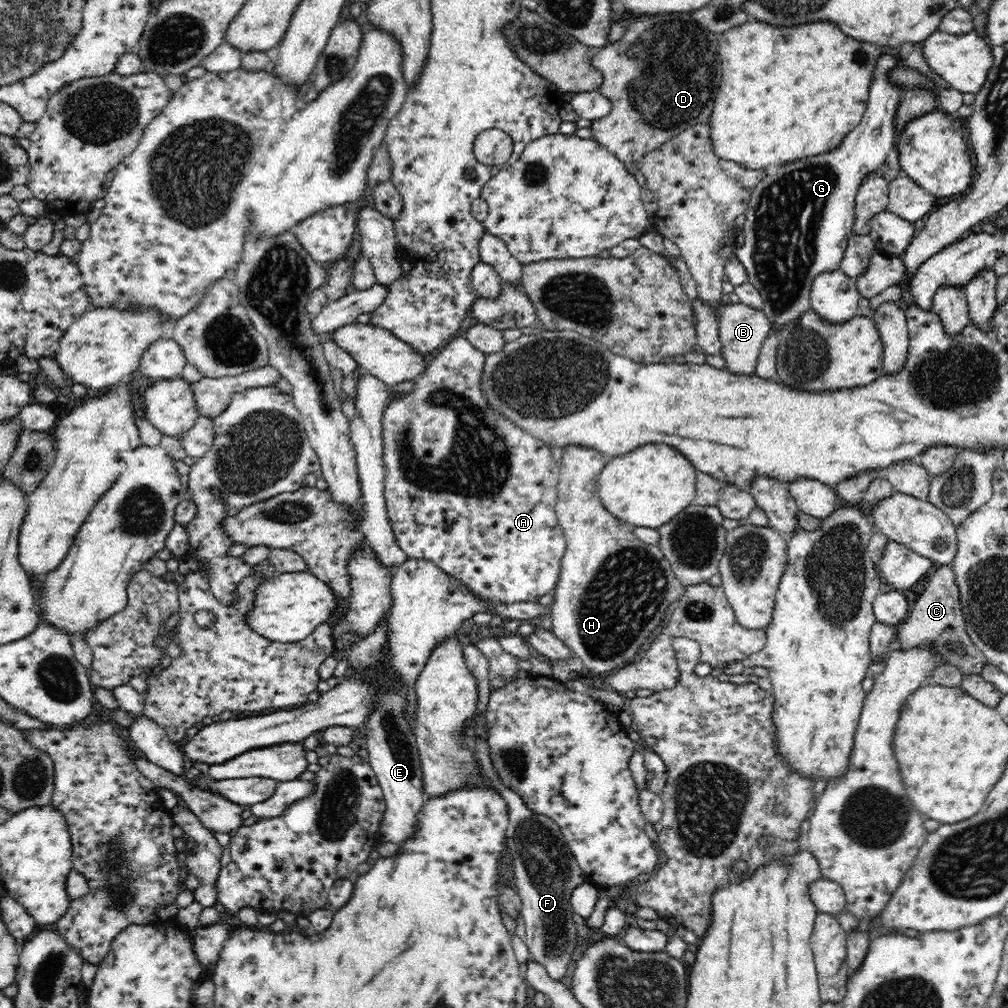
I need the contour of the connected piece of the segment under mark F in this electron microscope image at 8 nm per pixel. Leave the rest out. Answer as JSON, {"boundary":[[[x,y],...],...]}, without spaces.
{"boundary":[[[477,740],[476,749],[476,757],[484,766],[486,781],[504,797],[508,808],[506,846],[510,867],[514,870],[516,891],[522,901],[521,915],[526,933],[524,944],[534,963],[542,965],[550,978],[559,981],[568,971],[572,954],[580,942],[571,894],[577,886],[588,882],[587,876],[571,854],[558,824],[547,816],[528,809],[520,796],[494,775],[488,743]]]}

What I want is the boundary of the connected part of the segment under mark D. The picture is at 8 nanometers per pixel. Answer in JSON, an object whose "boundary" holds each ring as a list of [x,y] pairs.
{"boundary":[[[672,12],[670,14],[656,14],[656,16],[653,14],[652,16],[642,14],[642,16],[637,16],[636,19],[630,20],[624,35],[619,40],[609,42],[607,45],[600,47],[600,51],[591,56],[592,66],[597,68],[604,77],[599,91],[604,93],[612,103],[611,113],[607,117],[593,121],[591,129],[594,138],[623,163],[634,163],[636,160],[640,160],[646,152],[658,148],[661,144],[664,144],[664,142],[670,140],[673,136],[680,134],[680,132],[686,130],[688,127],[698,123],[709,122],[715,101],[714,96],[717,94],[718,84],[721,81],[721,62],[718,60],[718,43],[717,34],[706,30],[706,27],[701,26],[694,19],[694,16],[688,12]]]}

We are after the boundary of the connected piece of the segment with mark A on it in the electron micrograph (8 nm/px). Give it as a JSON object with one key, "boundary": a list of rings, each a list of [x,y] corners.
{"boundary":[[[453,337],[450,342],[425,368],[425,372],[416,378],[415,386],[409,393],[398,395],[390,404],[387,404],[382,416],[383,432],[383,459],[385,466],[384,494],[387,513],[393,528],[397,543],[410,559],[424,559],[434,563],[438,569],[462,583],[486,603],[486,612],[496,616],[496,605],[513,605],[519,602],[538,602],[538,598],[548,593],[554,593],[559,579],[561,558],[564,556],[567,544],[563,530],[557,521],[556,504],[558,501],[558,485],[560,480],[559,461],[552,457],[550,446],[524,432],[500,414],[487,400],[483,391],[484,366],[486,354],[478,350],[467,337]]]}

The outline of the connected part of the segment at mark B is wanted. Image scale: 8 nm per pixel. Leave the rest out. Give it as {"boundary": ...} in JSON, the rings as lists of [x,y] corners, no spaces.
{"boundary":[[[726,303],[725,307],[720,310],[719,325],[719,339],[722,341],[720,355],[725,361],[724,370],[736,375],[756,375],[758,355],[764,340],[768,338],[770,319],[764,315],[762,310],[741,303]]]}

